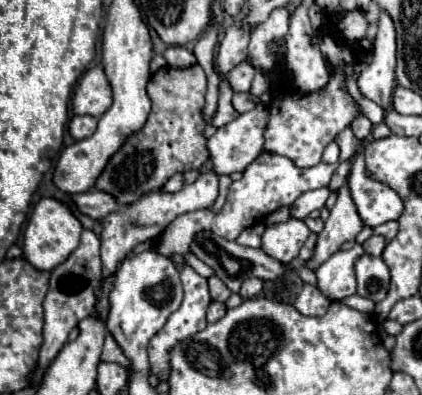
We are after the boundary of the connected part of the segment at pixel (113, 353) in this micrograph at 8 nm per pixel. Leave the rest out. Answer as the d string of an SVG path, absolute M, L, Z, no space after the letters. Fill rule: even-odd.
M107 331L105 335L105 345L103 345L103 355L101 355L103 361L115 361L119 365L123 365L125 369L131 369L131 361L125 357L123 349L119 347L119 343L113 339L113 335Z

